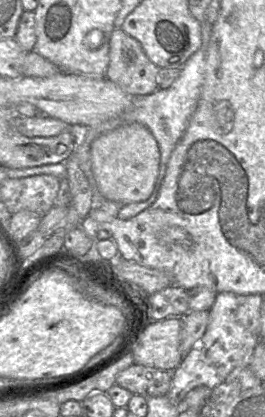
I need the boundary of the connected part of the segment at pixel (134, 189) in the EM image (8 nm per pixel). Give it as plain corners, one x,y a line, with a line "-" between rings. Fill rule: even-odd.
140,123
123,124
101,134
91,146
92,171
102,196
127,205
146,201
159,174
160,150
150,130

